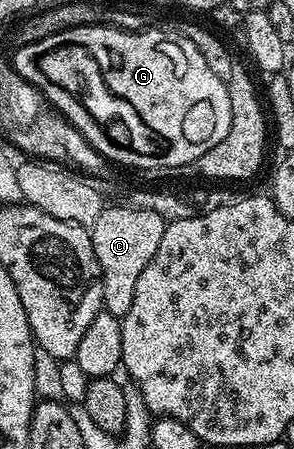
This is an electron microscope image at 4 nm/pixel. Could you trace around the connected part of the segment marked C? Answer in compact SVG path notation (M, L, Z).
M124 205L124 207L104 206L101 217L91 224L91 244L97 257L99 277L103 280L103 310L122 316L129 313L129 305L133 305L133 292L137 289L137 281L145 270L145 265L153 261L153 253L157 253L161 245L161 233L165 233L168 220L162 219L149 209L141 209Z

